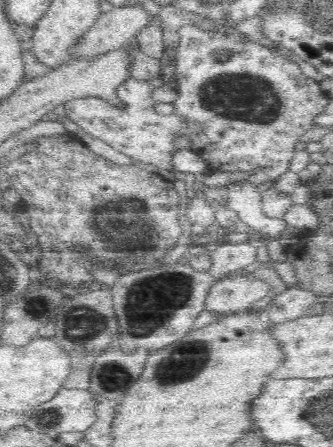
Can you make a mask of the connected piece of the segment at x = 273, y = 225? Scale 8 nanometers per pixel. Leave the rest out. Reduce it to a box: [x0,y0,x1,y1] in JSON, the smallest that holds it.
[225,181,287,239]

